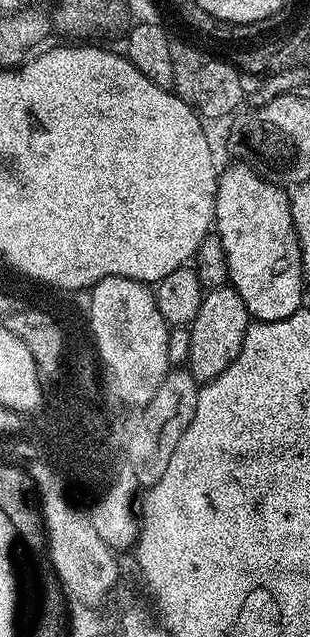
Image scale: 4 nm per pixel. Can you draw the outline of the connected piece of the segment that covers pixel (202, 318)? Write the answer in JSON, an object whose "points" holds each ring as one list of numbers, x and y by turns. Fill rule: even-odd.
{"points":[[231,284,205,292,202,307,198,307,198,315,194,315,190,326,190,355,187,368,197,382,209,382,222,375,234,359,242,351,242,343,246,339,246,331,250,318,246,311,246,303,242,303,242,295,232,288]]}

